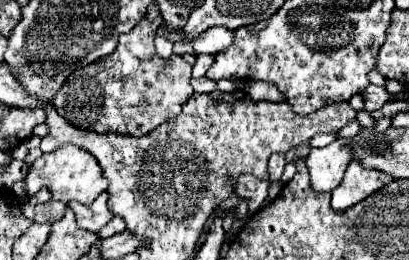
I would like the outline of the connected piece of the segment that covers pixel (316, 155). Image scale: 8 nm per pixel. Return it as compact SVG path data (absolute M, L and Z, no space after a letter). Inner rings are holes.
M336 139L334 143L326 147L312 149L306 155L312 189L318 193L320 191L324 193L324 191L332 191L334 187L338 187L350 161L352 161L350 141L346 139Z

